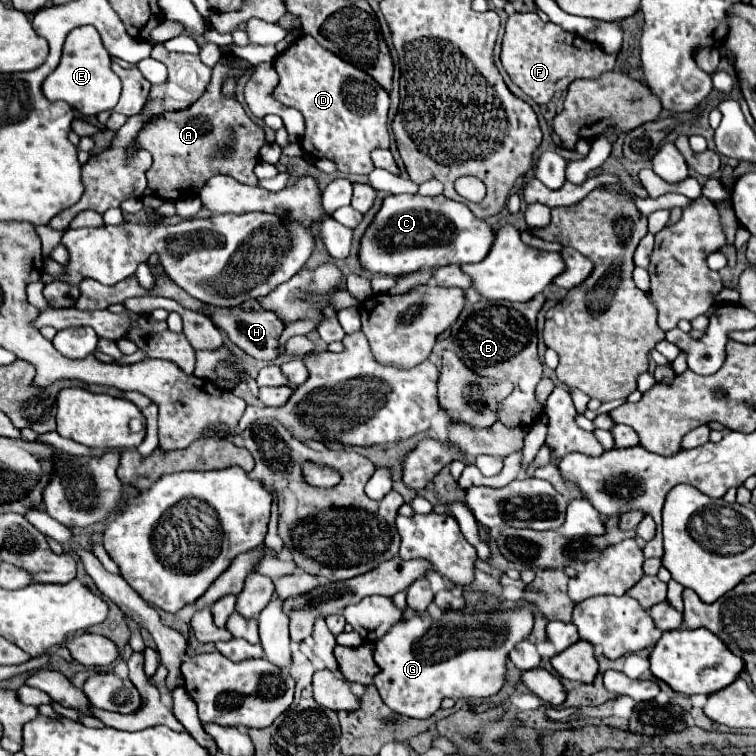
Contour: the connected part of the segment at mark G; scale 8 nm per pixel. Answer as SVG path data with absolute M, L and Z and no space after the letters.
M515 609L503 613L461 613L461 611L447 611L439 621L431 617L401 619L395 623L387 635L375 641L375 663L381 671L375 675L373 685L377 687L381 699L389 709L399 715L427 719L439 707L443 697L471 697L471 699L485 699L497 693L505 679L505 659L509 651L523 641L533 629L533 613L529 609Z

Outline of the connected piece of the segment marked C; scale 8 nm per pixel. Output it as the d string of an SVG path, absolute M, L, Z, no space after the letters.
M389 195L361 237L359 263L373 275L393 277L415 273L421 267L435 269L451 263L477 263L489 253L493 235L495 231L459 201L443 195Z

